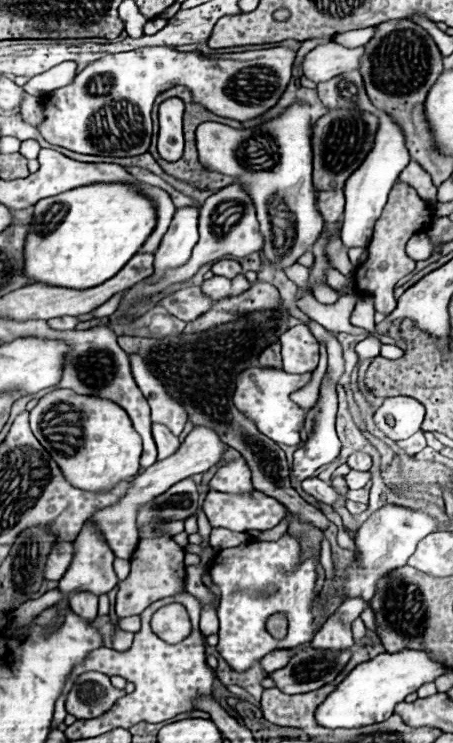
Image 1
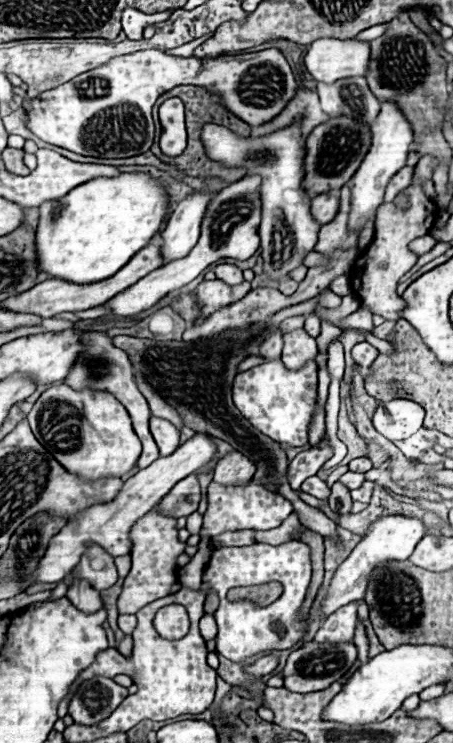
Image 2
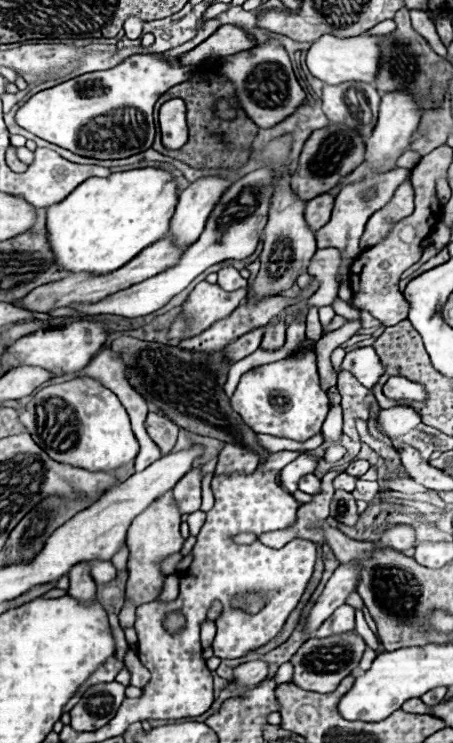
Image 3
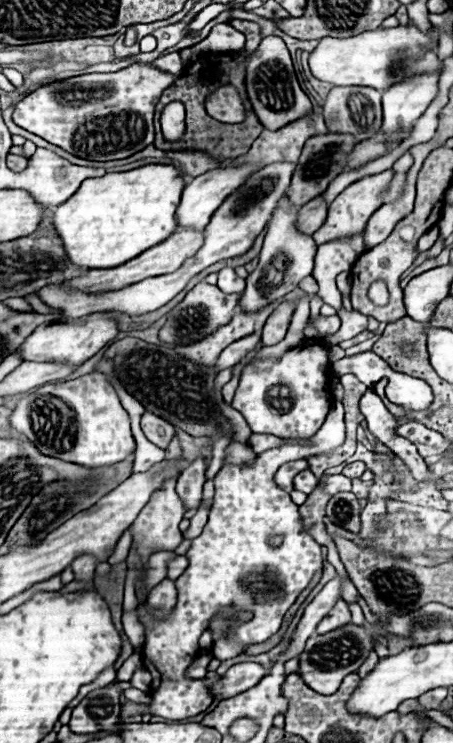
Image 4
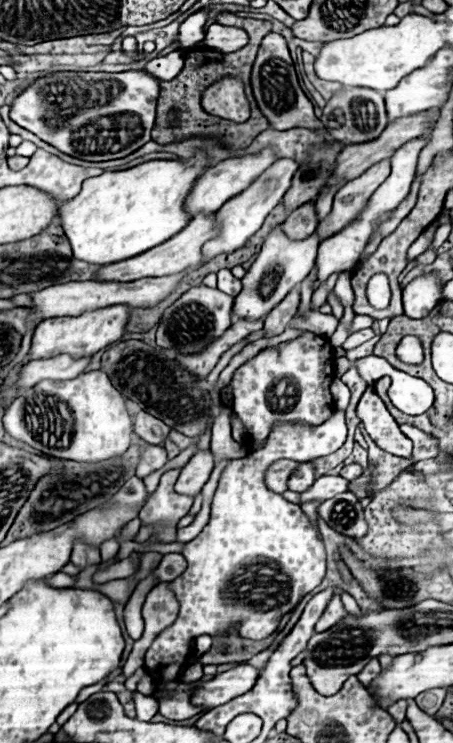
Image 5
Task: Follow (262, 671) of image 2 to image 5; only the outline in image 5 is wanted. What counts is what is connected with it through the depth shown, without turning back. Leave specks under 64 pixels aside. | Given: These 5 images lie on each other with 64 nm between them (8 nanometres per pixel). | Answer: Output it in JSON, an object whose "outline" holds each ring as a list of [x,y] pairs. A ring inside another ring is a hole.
{"outline":[[[238,664],[236,668],[218,674],[210,682],[200,684],[192,696],[192,704],[202,706],[204,710],[226,704],[228,700],[248,692],[256,684],[258,676],[260,668],[254,668],[250,664]]]}

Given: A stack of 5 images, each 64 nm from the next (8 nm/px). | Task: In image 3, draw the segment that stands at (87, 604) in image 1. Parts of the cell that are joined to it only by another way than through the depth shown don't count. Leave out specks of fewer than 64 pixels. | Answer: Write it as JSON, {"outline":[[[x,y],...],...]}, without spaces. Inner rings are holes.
{"outline":[[[80,562],[76,564],[70,574],[70,588],[68,588],[68,596],[72,596],[74,600],[78,600],[80,604],[92,604],[96,602],[96,584],[88,574],[88,564]]]}

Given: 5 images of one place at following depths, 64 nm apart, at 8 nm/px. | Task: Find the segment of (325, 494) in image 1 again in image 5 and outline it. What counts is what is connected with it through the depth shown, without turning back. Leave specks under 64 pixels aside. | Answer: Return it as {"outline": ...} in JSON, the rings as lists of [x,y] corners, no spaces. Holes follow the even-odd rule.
{"outline":[[[302,462],[296,472],[290,476],[288,480],[288,490],[294,490],[294,492],[304,492],[308,490],[312,484],[314,484],[314,466],[312,462]]]}

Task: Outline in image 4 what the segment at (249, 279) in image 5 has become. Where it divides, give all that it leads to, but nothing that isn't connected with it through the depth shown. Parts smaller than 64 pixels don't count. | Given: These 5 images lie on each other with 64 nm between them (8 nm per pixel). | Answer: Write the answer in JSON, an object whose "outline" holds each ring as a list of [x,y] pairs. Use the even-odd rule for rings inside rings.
{"outline":[[[284,194],[278,200],[276,210],[272,212],[272,220],[268,222],[258,268],[246,278],[246,290],[242,292],[242,298],[238,302],[238,306],[242,310],[256,312],[276,300],[282,300],[290,290],[294,290],[298,286],[298,282],[304,276],[310,276],[310,272],[314,268],[316,244],[314,244],[312,236],[304,236],[296,228],[296,218],[298,218],[298,208],[294,204],[290,204],[288,196]]]}

